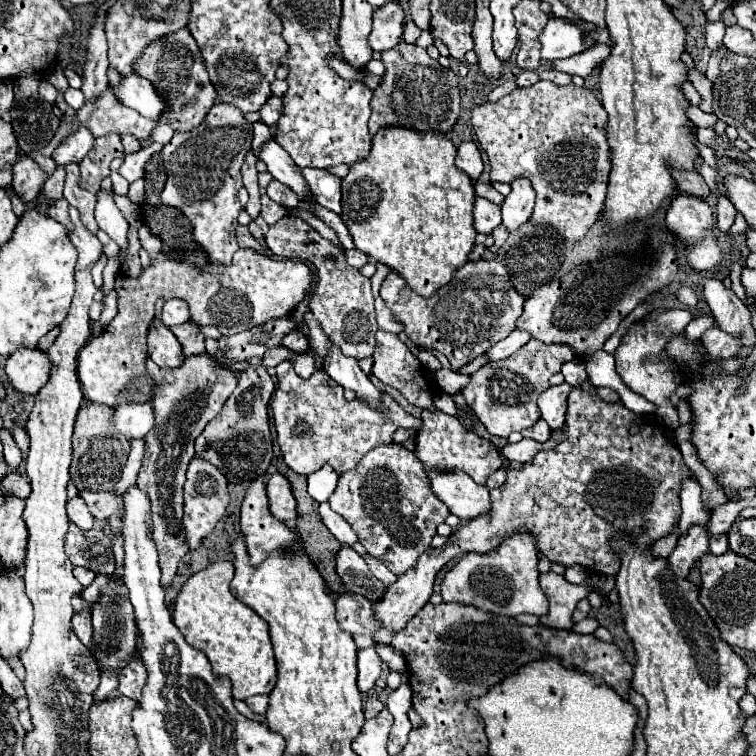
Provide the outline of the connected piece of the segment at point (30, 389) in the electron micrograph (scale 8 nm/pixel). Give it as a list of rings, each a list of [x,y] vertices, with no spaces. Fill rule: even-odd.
[[[18,348],[6,362],[6,374],[12,386],[24,394],[38,394],[38,390],[50,380],[52,360],[40,348]]]

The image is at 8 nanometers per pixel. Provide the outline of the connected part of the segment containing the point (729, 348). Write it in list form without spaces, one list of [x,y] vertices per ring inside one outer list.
[[[712,328],[702,334],[702,344],[706,344],[706,352],[710,352],[710,356],[718,356],[718,358],[736,356],[744,348],[742,340],[744,340],[744,336],[732,336],[720,328]]]

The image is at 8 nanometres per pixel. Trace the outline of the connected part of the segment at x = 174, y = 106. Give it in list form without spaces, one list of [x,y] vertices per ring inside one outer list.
[[[182,28],[150,44],[150,48],[146,48],[146,56],[138,60],[138,74],[148,78],[170,100],[170,116],[166,116],[166,120],[160,120],[160,122],[170,122],[174,130],[186,132],[198,126],[204,120],[206,112],[216,102],[216,90],[208,78],[206,64],[188,28]]]

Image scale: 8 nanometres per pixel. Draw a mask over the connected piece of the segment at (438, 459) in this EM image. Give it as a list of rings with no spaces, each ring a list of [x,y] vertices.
[[[424,410],[422,412],[424,428],[418,432],[416,438],[416,456],[422,460],[424,466],[442,468],[442,470],[464,470],[468,476],[472,476],[478,484],[486,484],[486,478],[496,472],[502,466],[500,450],[486,438],[480,438],[478,434],[464,428],[464,424],[458,418],[452,418],[440,410]]]

